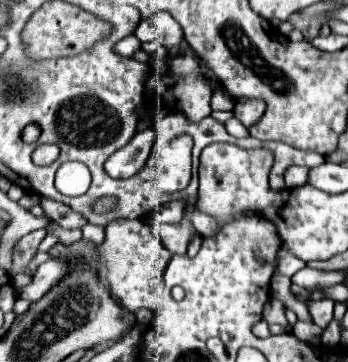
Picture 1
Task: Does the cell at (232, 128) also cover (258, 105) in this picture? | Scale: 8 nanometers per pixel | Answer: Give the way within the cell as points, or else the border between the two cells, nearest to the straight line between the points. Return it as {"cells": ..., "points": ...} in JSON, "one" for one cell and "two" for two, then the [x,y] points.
{"cells":"two","points":[[234,117],[237,120],[239,120],[239,122],[243,124],[243,126],[246,126],[249,129]]}

